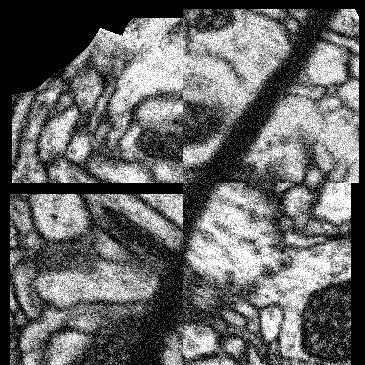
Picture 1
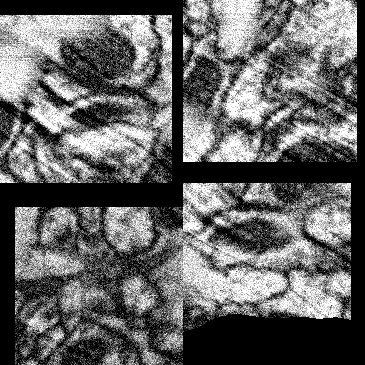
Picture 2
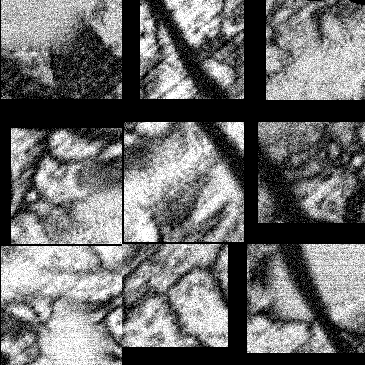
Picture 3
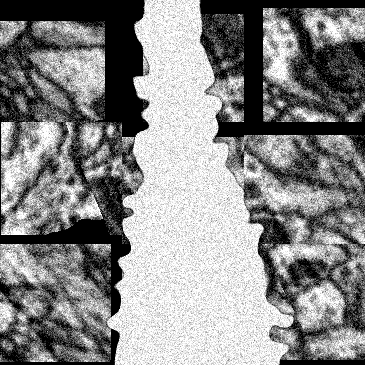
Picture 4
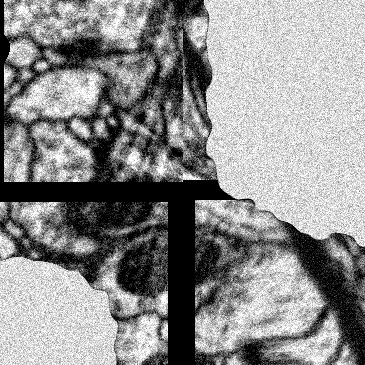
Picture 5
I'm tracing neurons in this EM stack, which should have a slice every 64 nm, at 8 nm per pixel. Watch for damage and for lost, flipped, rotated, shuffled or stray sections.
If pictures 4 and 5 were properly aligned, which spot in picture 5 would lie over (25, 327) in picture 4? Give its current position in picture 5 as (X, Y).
(103, 110)

